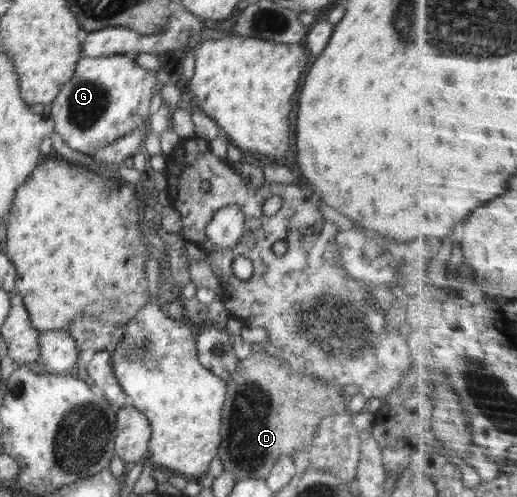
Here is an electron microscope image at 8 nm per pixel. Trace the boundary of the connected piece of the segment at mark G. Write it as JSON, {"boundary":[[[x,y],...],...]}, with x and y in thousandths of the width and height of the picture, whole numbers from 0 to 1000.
{"boundary":[[[240,107],[193,115],[164,113],[147,127],[143,149],[118,173],[101,209],[91,213],[89,227],[104,243],[106,264],[135,298],[176,312],[190,298],[217,290],[226,278],[251,270],[288,241],[286,215],[294,181],[302,173],[311,173],[302,163],[302,147],[275,137],[261,117],[251,119]]]}

